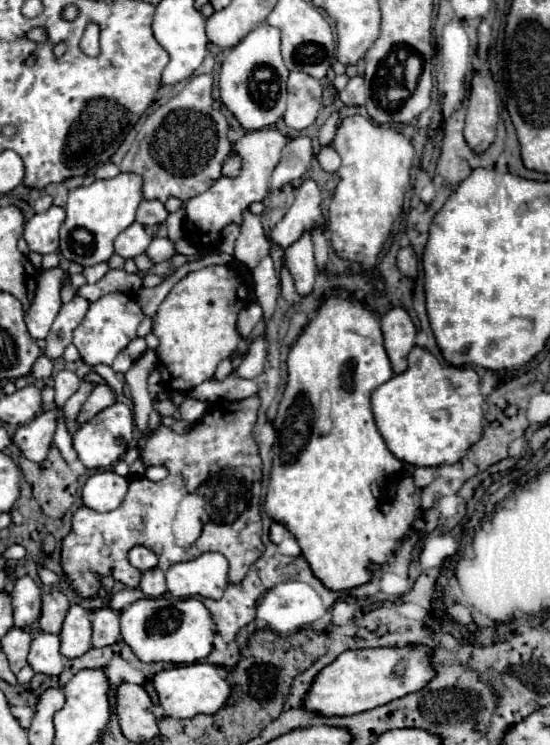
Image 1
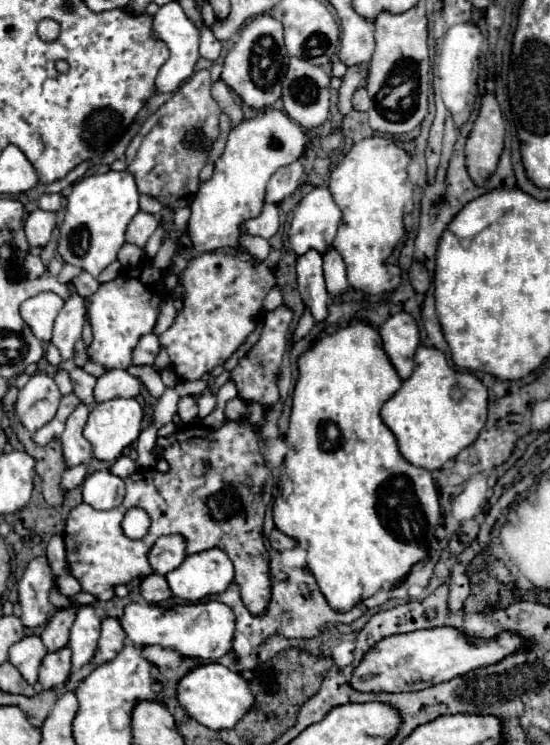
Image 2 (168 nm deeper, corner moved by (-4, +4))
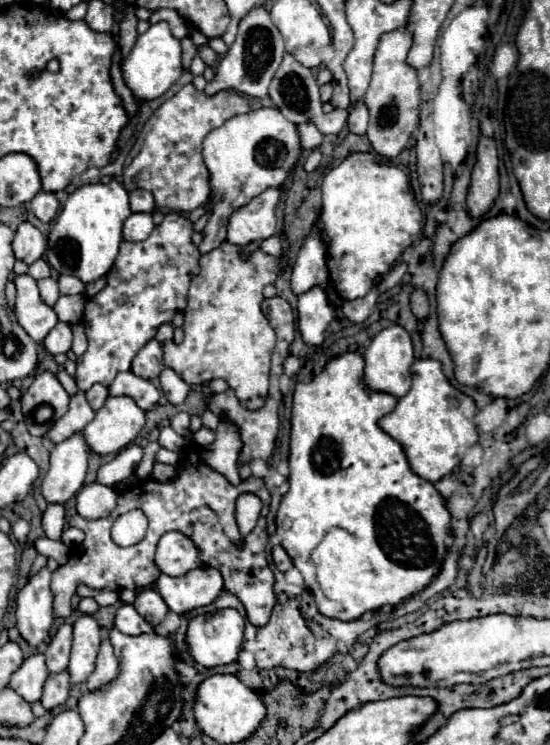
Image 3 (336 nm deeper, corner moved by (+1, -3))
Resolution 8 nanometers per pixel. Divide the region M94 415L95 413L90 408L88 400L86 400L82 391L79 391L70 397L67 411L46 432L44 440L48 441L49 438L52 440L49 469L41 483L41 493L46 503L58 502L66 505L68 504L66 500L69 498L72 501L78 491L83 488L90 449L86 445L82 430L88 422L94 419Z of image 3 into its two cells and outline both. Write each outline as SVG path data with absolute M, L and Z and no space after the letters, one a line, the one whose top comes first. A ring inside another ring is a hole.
M79 391L70 397L67 411L52 424L50 430L46 432L44 440L48 441L50 438L52 446L64 442L72 434L84 430L86 424L94 419L94 415L88 400L82 391Z
M81 432L50 448L49 469L41 483L46 503L66 505L83 488L87 473L89 447Z

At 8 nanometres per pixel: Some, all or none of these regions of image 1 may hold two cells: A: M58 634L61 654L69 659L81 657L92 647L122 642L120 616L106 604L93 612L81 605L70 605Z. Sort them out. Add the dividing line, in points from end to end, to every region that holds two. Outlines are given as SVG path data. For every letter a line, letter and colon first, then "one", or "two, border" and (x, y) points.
A: two, border (92, 612), (91, 629), (92, 646)

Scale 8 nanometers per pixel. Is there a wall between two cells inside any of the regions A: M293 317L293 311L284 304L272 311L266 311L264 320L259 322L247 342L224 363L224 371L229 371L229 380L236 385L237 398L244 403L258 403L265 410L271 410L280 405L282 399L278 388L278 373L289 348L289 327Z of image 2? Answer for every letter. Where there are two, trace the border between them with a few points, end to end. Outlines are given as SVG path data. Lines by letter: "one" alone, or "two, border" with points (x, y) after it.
A: two, border (262, 322), (260, 335), (229, 373)

